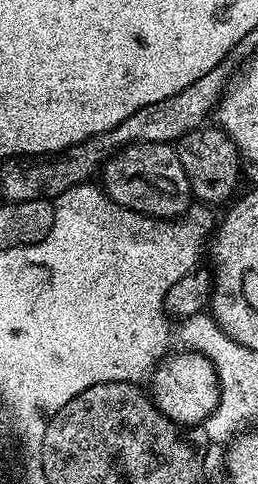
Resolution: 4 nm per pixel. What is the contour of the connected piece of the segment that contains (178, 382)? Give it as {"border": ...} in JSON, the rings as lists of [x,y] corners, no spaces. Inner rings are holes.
{"border":[[[172,353],[155,367],[155,372],[149,379],[149,393],[161,413],[178,422],[180,426],[191,428],[194,422],[206,423],[207,418],[217,408],[219,377],[211,361],[203,354],[182,353]]]}

